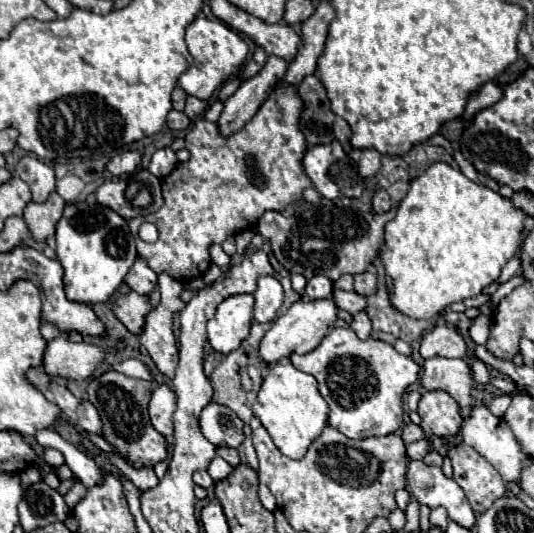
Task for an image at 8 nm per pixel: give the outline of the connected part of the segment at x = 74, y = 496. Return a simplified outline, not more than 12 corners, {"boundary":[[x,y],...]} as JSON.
{"boundary":[[73,482],[71,490],[65,494],[67,506],[73,510],[85,494],[81,482]]}

